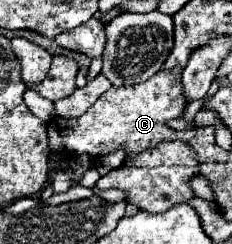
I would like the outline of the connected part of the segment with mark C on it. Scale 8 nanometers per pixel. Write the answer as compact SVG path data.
M181 67L161 69L153 77L149 77L149 81L137 85L111 87L81 117L73 119L55 117L47 125L51 153L67 153L71 157L89 155L93 163L99 163L105 155L117 149L125 149L125 157L131 157L143 153L149 147L159 145L161 141L173 141L173 139L191 141L193 139L191 131L181 133L167 125L167 121L181 117L183 109L189 103L189 99L183 93L181 75L183 75Z

